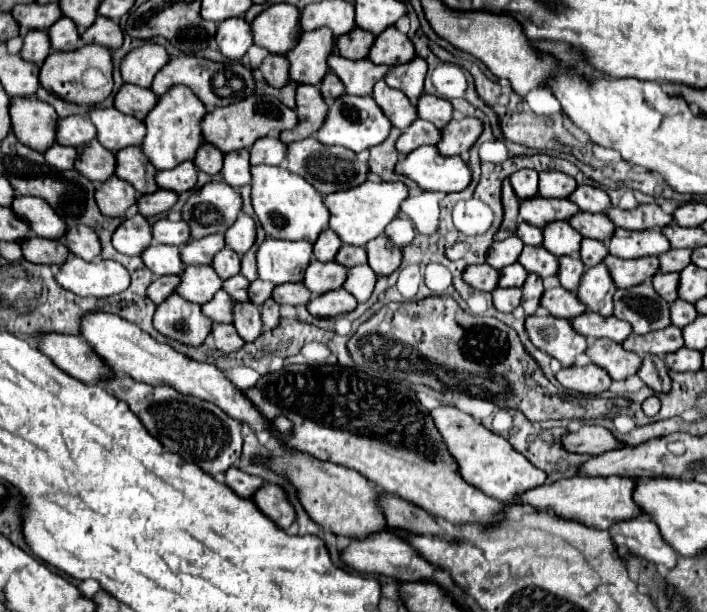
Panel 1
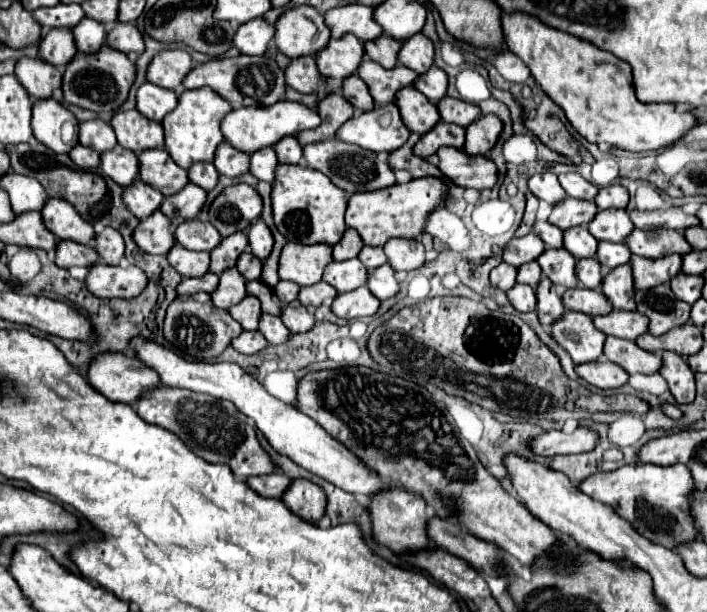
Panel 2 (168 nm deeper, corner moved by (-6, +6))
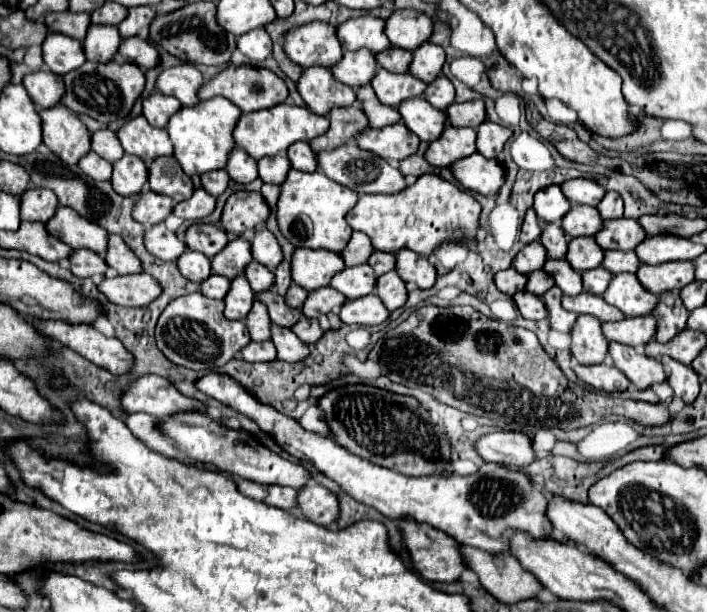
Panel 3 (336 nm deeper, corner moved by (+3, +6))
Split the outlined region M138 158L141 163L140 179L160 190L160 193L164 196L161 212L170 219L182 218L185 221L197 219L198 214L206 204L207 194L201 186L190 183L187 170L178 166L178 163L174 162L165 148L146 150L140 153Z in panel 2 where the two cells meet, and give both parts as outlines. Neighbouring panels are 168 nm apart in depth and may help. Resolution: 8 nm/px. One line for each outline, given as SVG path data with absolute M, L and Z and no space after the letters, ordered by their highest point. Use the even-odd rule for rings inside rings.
M165 148L146 150L138 156L141 163L142 181L160 190L164 196L171 196L189 185L187 170L178 166Z
M189 183L178 193L164 197L161 212L170 219L182 218L185 221L197 219L206 204L206 196L206 190L201 186Z

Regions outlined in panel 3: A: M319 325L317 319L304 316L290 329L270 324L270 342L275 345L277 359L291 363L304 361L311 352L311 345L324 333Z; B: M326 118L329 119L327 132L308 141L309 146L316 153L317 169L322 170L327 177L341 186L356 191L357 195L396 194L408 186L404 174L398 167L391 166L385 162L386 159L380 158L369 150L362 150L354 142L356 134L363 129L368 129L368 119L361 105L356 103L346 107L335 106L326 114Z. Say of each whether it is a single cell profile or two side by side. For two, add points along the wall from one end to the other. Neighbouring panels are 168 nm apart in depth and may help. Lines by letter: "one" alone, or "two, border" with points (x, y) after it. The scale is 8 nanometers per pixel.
A: two, border (290, 328), (301, 340), (310, 346)
B: two, border (353, 141), (349, 140), (341, 145), (316, 153)

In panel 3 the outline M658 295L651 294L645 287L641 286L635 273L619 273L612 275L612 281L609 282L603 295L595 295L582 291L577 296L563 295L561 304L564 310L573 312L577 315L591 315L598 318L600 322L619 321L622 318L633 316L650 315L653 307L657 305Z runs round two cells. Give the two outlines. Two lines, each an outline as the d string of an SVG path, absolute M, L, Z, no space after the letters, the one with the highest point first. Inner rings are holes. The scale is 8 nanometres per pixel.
M629 272L613 274L602 298L626 317L650 315L658 301L658 295L645 290Z
M585 291L580 292L577 296L563 295L561 304L564 310L568 310L568 312L573 312L577 315L591 315L594 318L598 318L601 323L619 321L622 318L626 318L615 306L607 304L602 295L595 295Z

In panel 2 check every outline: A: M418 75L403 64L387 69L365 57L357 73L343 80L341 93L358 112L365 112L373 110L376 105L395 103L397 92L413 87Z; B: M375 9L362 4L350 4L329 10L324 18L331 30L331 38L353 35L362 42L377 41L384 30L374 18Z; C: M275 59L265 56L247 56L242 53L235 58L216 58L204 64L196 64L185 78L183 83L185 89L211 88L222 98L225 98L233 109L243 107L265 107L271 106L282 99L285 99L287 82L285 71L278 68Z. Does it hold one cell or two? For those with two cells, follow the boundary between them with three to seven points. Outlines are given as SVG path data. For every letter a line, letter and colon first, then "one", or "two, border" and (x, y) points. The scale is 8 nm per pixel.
A: two, border (357, 72), (357, 75), (367, 85), (369, 93), (376, 104)
B: one
C: one

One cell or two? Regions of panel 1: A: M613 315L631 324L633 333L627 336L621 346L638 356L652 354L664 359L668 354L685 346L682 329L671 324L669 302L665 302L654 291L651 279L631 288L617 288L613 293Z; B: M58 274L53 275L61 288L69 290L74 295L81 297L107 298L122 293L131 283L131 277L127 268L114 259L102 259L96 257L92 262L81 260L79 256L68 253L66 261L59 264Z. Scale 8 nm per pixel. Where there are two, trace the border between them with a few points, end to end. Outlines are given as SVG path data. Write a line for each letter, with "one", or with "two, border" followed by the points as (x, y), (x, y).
A: two, border (670, 322), (666, 327), (660, 329), (642, 334), (633, 333)
B: one

